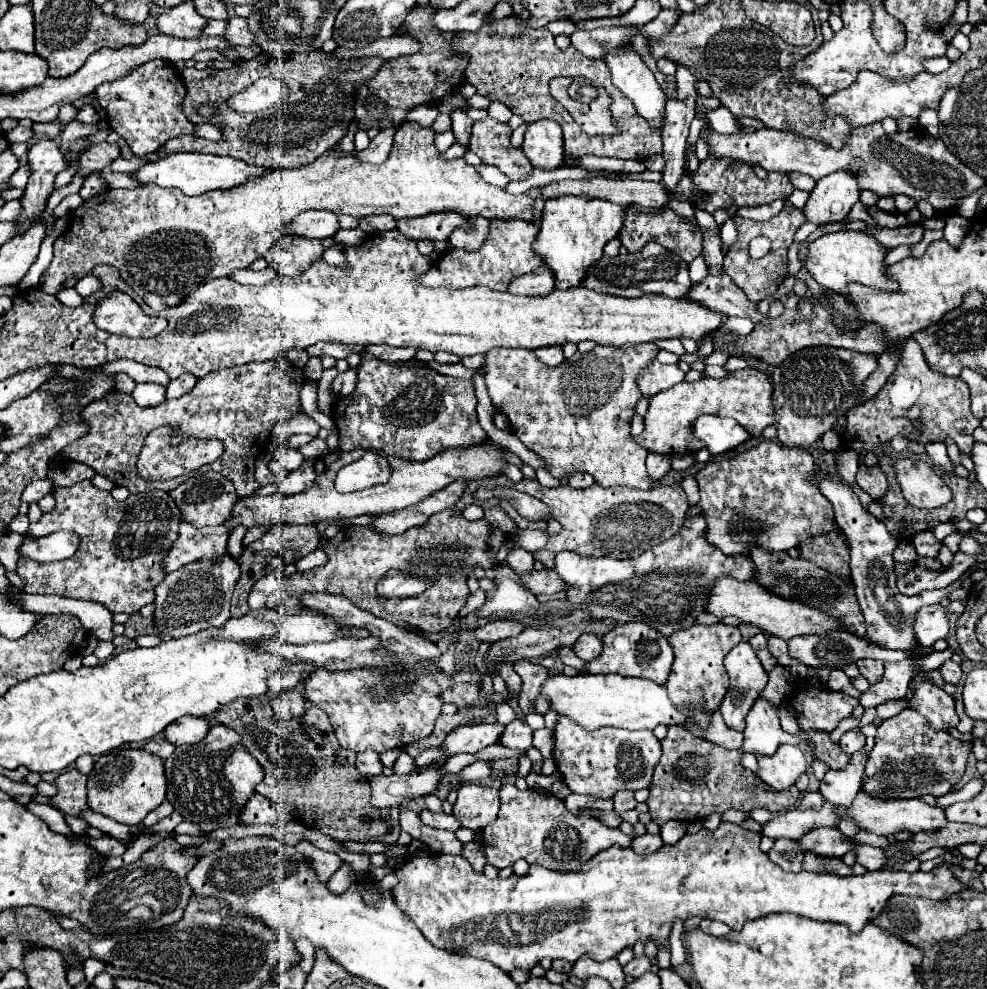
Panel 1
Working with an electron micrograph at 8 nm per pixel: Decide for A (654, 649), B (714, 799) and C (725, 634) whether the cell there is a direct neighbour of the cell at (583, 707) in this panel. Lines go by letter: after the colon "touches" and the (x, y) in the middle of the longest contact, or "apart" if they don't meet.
A: touches (628, 676)
B: touches (678, 725)
C: touches (689, 703)

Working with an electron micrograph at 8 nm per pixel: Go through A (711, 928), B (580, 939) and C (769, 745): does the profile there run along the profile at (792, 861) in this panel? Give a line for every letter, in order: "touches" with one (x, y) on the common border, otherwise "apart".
A: apart
B: touches (781, 867)
C: apart

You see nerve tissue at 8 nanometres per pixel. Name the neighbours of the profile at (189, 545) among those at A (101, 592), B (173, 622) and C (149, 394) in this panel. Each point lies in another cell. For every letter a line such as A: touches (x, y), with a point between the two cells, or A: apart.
A: touches (171, 547)
B: touches (195, 561)
C: apart

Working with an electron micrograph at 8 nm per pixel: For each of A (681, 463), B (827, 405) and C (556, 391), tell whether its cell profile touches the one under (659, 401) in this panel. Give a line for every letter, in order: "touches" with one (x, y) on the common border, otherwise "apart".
A: touches (682, 454)
B: touches (772, 400)
C: touches (639, 444)

